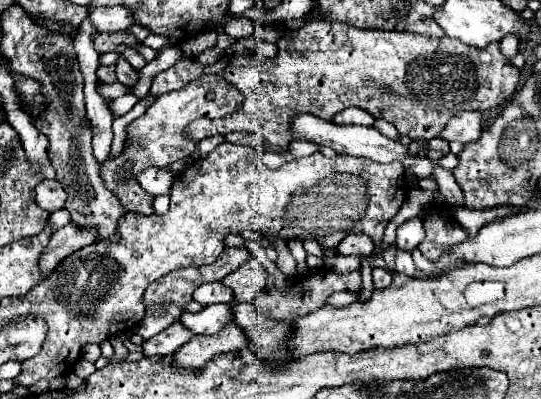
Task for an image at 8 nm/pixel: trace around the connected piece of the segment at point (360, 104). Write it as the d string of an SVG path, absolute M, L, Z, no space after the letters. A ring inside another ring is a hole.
M312 20L304 24L298 30L284 32L278 40L278 54L274 58L264 58L262 54L224 54L216 64L202 66L198 58L182 56L174 66L168 70L156 74L152 78L150 94L154 98L180 90L188 82L198 80L202 74L218 74L226 76L230 84L234 84L244 94L244 104L234 112L232 116L210 120L198 118L190 123L184 136L188 140L202 140L208 136L222 134L236 130L254 132L264 140L266 152L288 152L290 142L294 140L290 136L290 122L296 114L312 114L322 120L332 120L338 112L346 108L362 108L370 112L374 118L384 118L386 122L394 124L396 130L402 136L408 136L410 140L416 138L436 138L438 132L446 126L446 122L460 110L488 110L494 106L500 106L512 98L512 94L518 88L520 72L514 64L504 60L500 54L500 42L490 44L488 48L468 48L466 44L460 44L458 40L444 38L444 40L432 40L430 36L420 36L414 32L398 32L398 30L376 30L366 28L360 30L352 24L344 22L328 22L328 20Z

